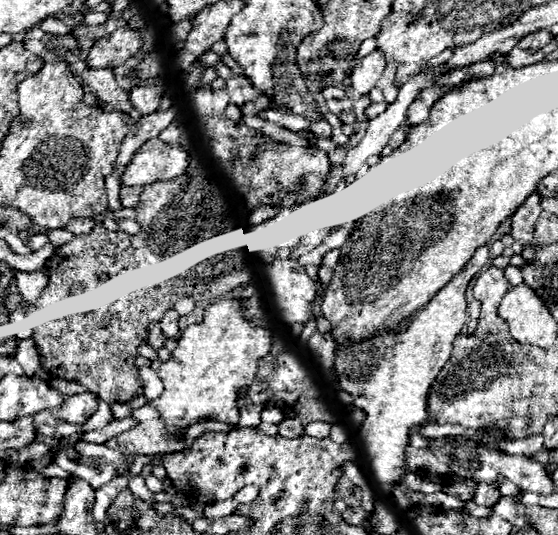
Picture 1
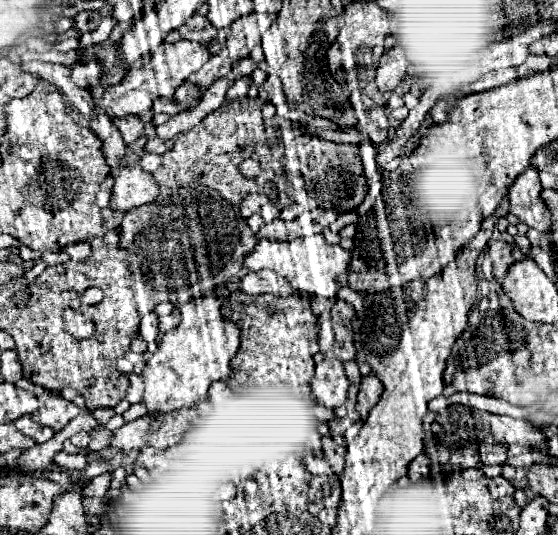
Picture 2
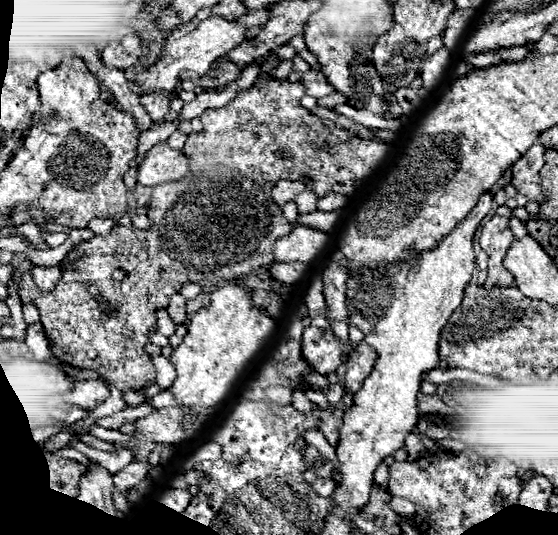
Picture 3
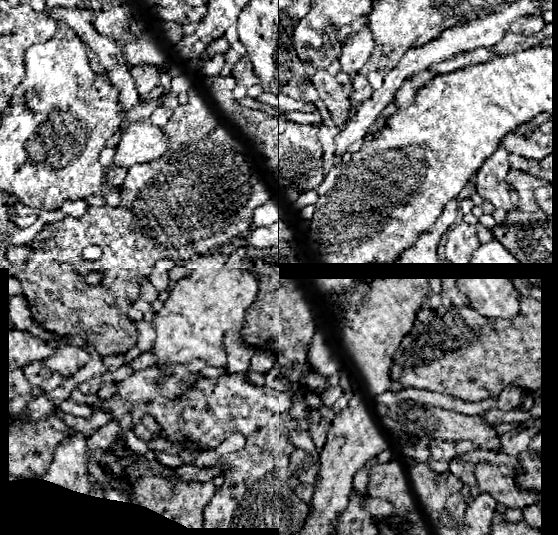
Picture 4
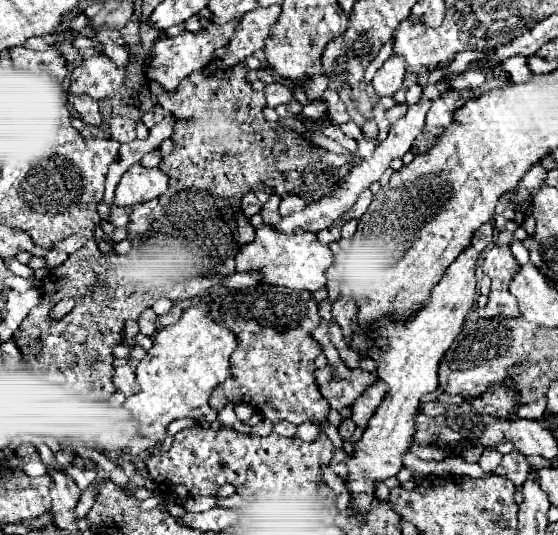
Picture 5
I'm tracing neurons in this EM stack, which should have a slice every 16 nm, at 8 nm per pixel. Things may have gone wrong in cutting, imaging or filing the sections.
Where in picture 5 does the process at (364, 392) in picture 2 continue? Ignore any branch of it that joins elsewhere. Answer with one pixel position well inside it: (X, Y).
(370, 402)

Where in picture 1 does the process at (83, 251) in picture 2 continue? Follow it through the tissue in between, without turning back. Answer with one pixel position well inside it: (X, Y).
(79, 226)

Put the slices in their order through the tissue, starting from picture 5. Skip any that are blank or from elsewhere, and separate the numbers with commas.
5, 1, 3, 4, 2

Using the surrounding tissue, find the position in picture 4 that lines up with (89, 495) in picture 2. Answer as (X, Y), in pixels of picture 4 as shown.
(93, 445)

